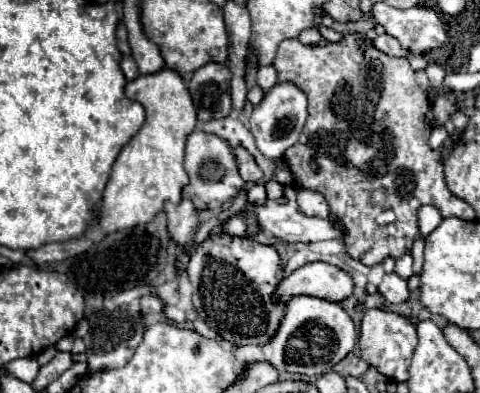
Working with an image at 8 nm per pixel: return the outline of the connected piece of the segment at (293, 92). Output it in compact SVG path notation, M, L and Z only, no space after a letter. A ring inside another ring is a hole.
M286 81L286 83L276 83L270 91L264 93L264 99L254 107L250 115L250 131L254 133L256 147L268 157L268 159L280 159L288 147L292 147L298 141L298 135L304 129L308 117L308 97L306 93Z

